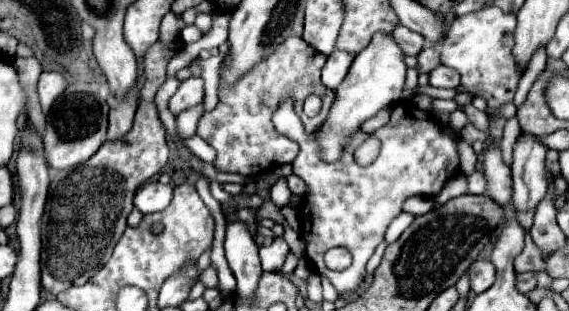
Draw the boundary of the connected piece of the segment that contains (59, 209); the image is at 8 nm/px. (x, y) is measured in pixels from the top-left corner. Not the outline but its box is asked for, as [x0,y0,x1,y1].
[42,43,170,295]

